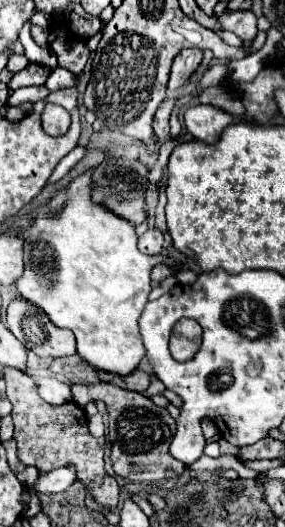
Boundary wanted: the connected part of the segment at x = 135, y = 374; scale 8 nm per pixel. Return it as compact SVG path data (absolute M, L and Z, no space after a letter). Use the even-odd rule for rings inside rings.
M97 370L99 378L103 382L111 382L111 384L117 384L119 388L129 388L129 390L137 390L137 392L145 392L147 386L149 386L149 374L143 372L143 370L133 370L131 374L127 376L115 376L115 374L107 374L103 370Z

